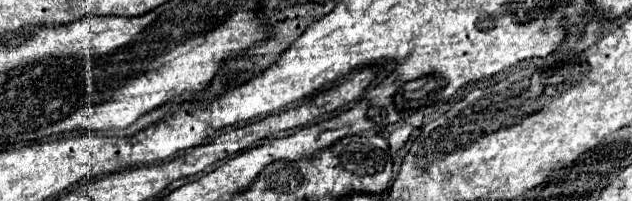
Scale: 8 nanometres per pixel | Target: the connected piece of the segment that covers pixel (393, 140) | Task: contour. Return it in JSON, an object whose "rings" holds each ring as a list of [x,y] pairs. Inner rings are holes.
{"rings":[[[400,125],[396,131],[392,131],[392,135],[388,137],[388,143],[390,143],[390,149],[392,151],[398,151],[400,147],[404,147],[404,143],[408,141],[412,133],[412,125]]]}

